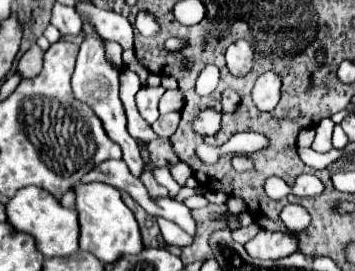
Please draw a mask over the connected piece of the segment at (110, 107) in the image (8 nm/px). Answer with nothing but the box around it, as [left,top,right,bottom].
[72,21,142,177]

